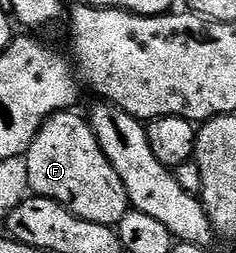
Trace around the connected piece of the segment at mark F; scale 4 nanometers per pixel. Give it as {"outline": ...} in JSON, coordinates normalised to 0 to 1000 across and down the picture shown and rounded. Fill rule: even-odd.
{"outline":[[[318,435],[250,443],[165,502],[165,526],[140,545],[110,609],[127,755],[144,771],[237,791],[347,870],[496,893],[547,834],[538,755],[513,704],[496,704],[496,672],[462,656],[462,625],[445,625],[381,486],[356,462],[347,474],[326,447]]]}

